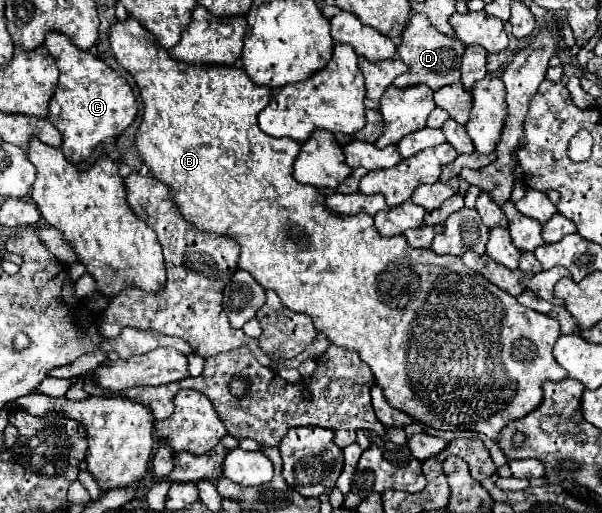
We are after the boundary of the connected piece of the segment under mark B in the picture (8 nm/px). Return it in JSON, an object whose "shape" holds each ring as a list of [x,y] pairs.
{"shape":[[[126,18],[124,22],[118,22],[112,26],[110,32],[110,46],[112,52],[118,60],[120,66],[124,66],[134,78],[136,84],[140,86],[140,96],[144,100],[144,118],[140,124],[140,134],[136,136],[136,148],[144,160],[144,164],[150,168],[154,178],[158,178],[162,184],[166,184],[172,192],[172,200],[178,206],[180,214],[192,222],[194,228],[200,228],[202,232],[212,232],[212,234],[222,234],[240,244],[240,262],[238,266],[254,276],[254,280],[266,288],[274,290],[282,304],[294,312],[302,312],[312,318],[314,326],[318,332],[326,334],[330,342],[356,350],[360,358],[372,368],[376,376],[376,384],[380,384],[386,400],[390,402],[392,408],[402,410],[410,414],[416,422],[422,422],[430,428],[436,430],[476,430],[486,434],[490,440],[496,440],[506,426],[506,422],[516,420],[532,412],[534,408],[540,406],[542,402],[542,380],[562,380],[566,378],[566,370],[554,360],[552,356],[552,346],[556,338],[560,336],[560,326],[554,318],[546,314],[538,314],[522,304],[514,296],[508,296],[504,290],[488,282],[482,274],[472,272],[468,266],[458,256],[440,256],[434,254],[430,248],[410,248],[404,236],[380,236],[376,232],[374,220],[368,214],[356,214],[356,216],[342,216],[326,210],[318,190],[310,184],[300,184],[292,176],[292,164],[294,158],[298,156],[300,144],[290,140],[290,138],[272,138],[264,134],[258,126],[258,112],[266,108],[266,104],[272,98],[272,90],[266,86],[254,84],[244,70],[234,68],[234,66],[196,66],[196,64],[186,64],[174,60],[168,50],[162,50],[158,42],[152,38],[152,34],[138,24],[134,18]]]}

